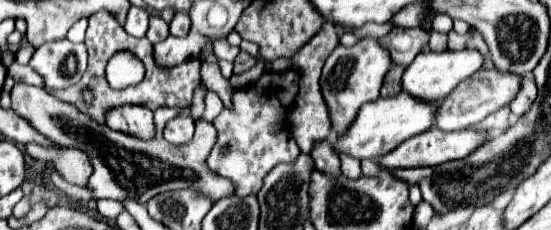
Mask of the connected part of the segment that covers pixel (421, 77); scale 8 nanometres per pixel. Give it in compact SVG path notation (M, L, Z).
M427 50L427 52L417 54L417 58L405 68L405 74L401 76L401 86L403 86L403 92L413 94L413 98L421 98L423 102L427 100L435 102L435 100L443 100L453 90L453 86L467 80L481 66L483 66L483 56L479 54L479 50L461 50L461 52Z

